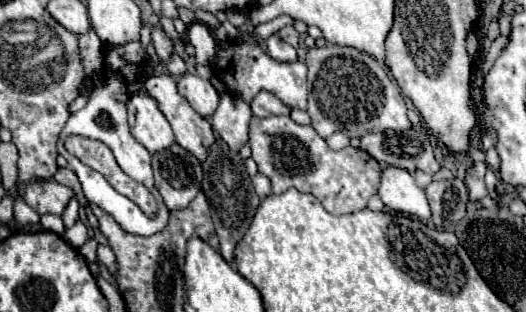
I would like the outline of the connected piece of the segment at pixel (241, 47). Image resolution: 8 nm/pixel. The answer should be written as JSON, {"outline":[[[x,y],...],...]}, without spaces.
{"outline":[[[236,42],[230,44],[228,48],[220,48],[216,54],[216,62],[214,62],[216,72],[220,74],[222,82],[228,86],[228,90],[236,96],[240,96],[242,100],[250,102],[250,96],[254,96],[260,90],[272,92],[274,96],[278,96],[284,104],[306,110],[308,102],[306,102],[306,64],[296,60],[294,64],[282,64],[272,60],[258,44],[254,42]]]}

